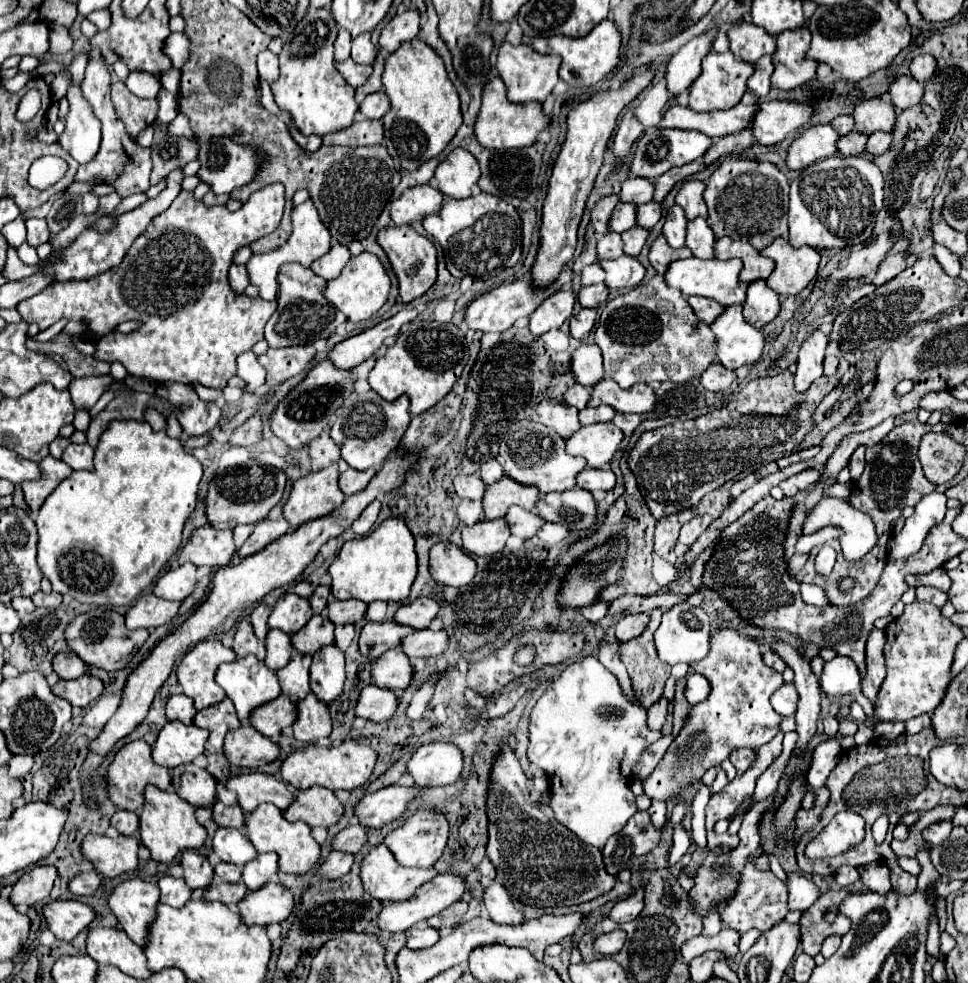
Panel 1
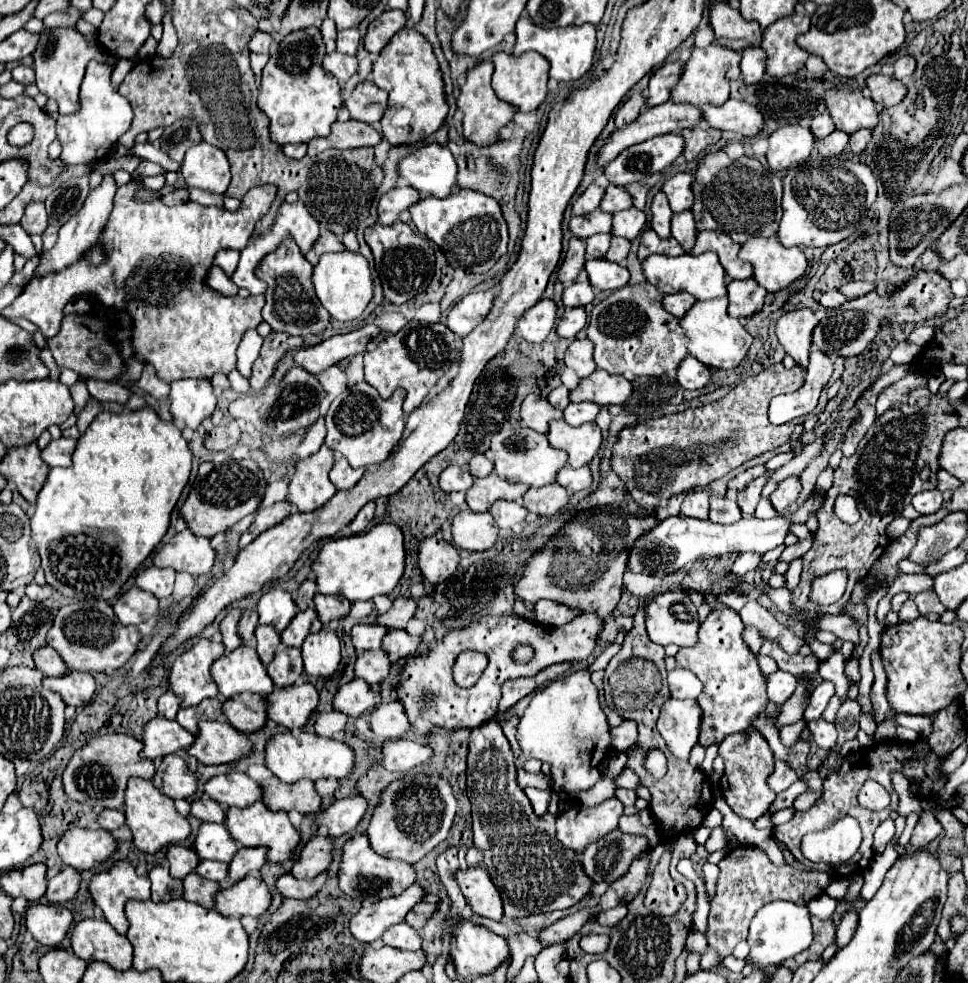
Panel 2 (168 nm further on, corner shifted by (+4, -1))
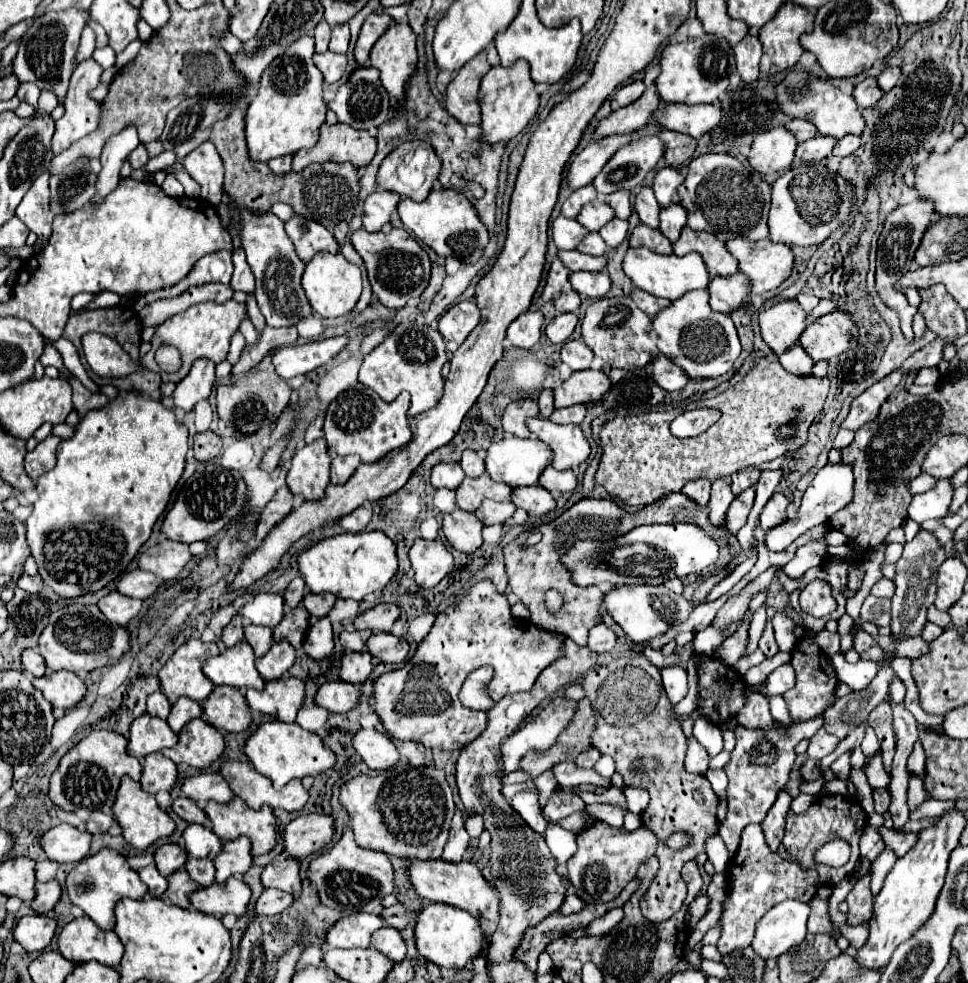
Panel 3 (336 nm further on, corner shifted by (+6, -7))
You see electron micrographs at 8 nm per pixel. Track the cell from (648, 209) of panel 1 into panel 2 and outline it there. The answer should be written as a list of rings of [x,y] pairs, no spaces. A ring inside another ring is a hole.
[[[628,208],[622,212],[616,212],[612,216],[612,236],[620,236],[626,240],[636,238],[646,224],[646,214],[636,208]]]

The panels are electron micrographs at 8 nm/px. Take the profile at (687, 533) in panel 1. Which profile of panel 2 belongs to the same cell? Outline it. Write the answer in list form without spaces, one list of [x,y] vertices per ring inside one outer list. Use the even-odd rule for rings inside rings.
[[[704,490],[688,492],[682,502],[682,514],[692,518],[708,518],[708,494]]]

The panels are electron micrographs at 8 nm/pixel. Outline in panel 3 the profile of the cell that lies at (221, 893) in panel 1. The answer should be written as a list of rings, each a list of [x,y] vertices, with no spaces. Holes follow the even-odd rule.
[[[186,870],[174,872],[174,876],[168,878],[170,886],[164,894],[164,898],[168,898],[172,904],[180,906],[180,908],[190,908],[190,894],[196,892],[200,888],[198,882],[194,882]]]

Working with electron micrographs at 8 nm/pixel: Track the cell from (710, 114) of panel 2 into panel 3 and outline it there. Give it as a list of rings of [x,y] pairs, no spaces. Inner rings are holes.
[[[670,104],[666,110],[656,110],[652,122],[692,138],[702,138],[722,122],[722,108],[718,104]]]

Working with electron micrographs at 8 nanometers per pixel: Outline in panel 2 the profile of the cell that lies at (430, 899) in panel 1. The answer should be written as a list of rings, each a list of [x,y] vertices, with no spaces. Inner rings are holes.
[[[412,884],[400,896],[386,898],[366,908],[360,908],[360,912],[350,918],[348,930],[356,940],[370,944],[378,940],[388,926],[404,922],[408,910],[412,910],[414,904],[422,902],[422,898],[424,898],[424,890],[418,884]]]

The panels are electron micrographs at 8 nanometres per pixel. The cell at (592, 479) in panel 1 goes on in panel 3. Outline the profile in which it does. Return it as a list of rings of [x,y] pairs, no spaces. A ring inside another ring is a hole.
[[[548,466],[544,472],[542,472],[542,478],[540,478],[540,486],[544,486],[554,498],[560,498],[562,494],[566,492],[574,492],[574,488],[578,486],[578,478],[572,470],[556,470],[552,466]]]

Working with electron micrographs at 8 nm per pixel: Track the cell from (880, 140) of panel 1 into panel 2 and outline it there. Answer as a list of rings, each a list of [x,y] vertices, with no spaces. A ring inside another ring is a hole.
[[[866,128],[856,130],[856,132],[850,136],[848,148],[852,150],[852,154],[856,154],[856,156],[858,156],[858,154],[866,148],[866,144],[870,142],[870,138],[872,138],[872,132],[870,132],[870,130],[866,130]]]

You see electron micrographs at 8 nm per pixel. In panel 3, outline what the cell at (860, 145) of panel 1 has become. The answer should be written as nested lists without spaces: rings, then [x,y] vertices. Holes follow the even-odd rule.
[[[816,136],[812,140],[806,140],[802,144],[798,144],[796,148],[796,156],[802,158],[804,162],[820,162],[826,160],[826,156],[832,152],[832,148],[836,146],[838,140],[834,140],[832,136]]]

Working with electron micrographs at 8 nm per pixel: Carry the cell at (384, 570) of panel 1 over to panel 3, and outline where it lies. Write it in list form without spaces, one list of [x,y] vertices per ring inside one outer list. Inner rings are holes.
[[[384,532],[340,534],[334,538],[324,538],[310,550],[302,552],[298,556],[298,568],[312,594],[330,592],[338,598],[362,602],[366,594],[380,594],[398,572],[396,544]]]

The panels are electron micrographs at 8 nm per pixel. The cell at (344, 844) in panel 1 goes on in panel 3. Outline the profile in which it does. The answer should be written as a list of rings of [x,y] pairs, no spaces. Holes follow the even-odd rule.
[[[282,854],[278,860],[274,860],[264,868],[262,884],[264,888],[278,888],[298,896],[298,892],[302,890],[300,860],[290,860],[290,856]]]

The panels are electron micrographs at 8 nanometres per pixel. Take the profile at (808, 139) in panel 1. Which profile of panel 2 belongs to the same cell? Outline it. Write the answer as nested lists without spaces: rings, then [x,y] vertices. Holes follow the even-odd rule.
[[[800,124],[782,126],[768,136],[768,166],[778,172],[792,164],[800,164],[810,156],[814,144],[816,138],[812,136],[810,128]]]

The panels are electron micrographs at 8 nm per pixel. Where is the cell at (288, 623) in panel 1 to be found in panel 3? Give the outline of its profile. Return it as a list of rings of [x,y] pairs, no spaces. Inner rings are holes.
[[[256,594],[254,600],[242,608],[242,616],[252,624],[276,628],[284,616],[284,598],[280,594]]]

